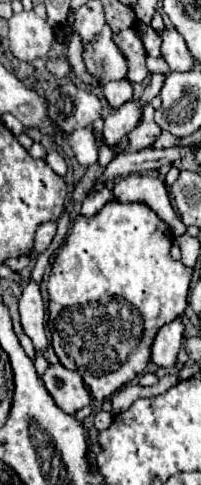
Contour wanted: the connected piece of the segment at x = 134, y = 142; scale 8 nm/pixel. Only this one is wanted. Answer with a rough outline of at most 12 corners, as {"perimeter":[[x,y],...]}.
{"perimeter":[[147,105],[141,123],[129,131],[119,147],[137,151],[153,147],[161,127],[153,121],[155,109]]}

